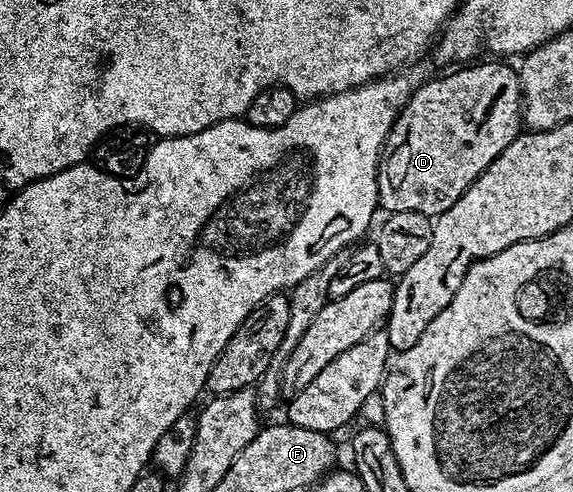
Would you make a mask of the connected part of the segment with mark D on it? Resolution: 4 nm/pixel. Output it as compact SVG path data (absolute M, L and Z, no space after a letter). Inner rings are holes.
M473 62L468 66L461 66L458 72L449 72L446 76L441 76L438 80L429 80L426 84L421 84L412 89L409 93L409 101L401 107L397 114L397 120L391 126L387 134L385 144L381 148L381 156L377 159L377 202L386 213L390 212L418 212L430 218L436 218L441 213L446 212L467 189L475 183L477 179L507 150L509 143L517 137L523 128L523 105L521 103L521 78L516 67L513 68L509 62L493 62L497 64L481 64Z

